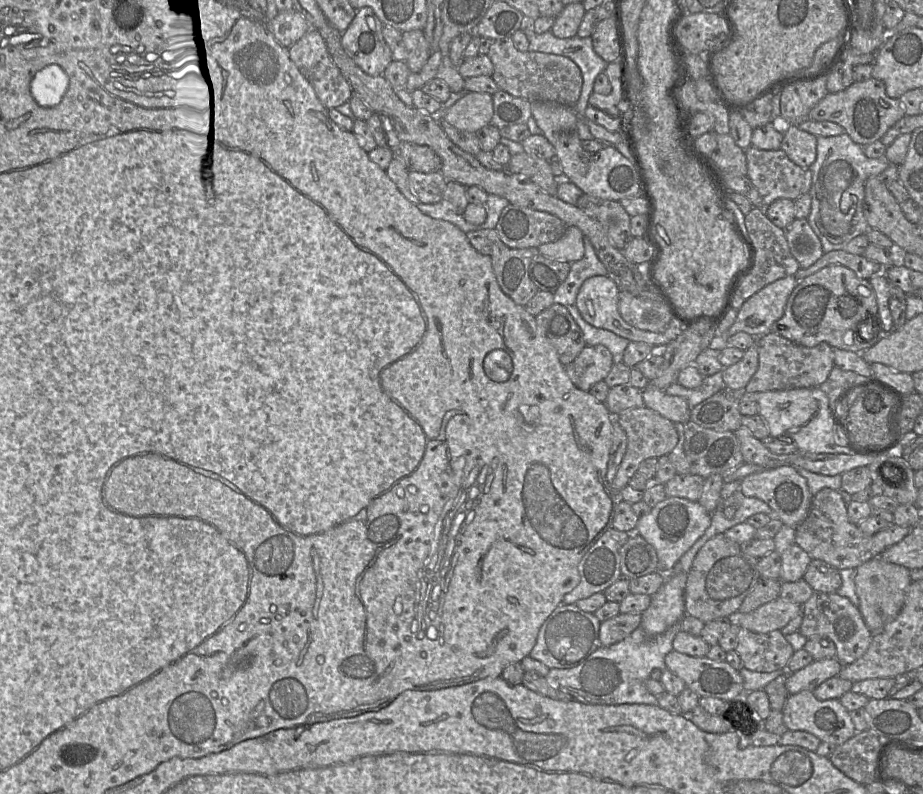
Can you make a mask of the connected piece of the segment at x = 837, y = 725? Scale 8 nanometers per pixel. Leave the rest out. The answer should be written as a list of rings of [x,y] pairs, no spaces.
[[[809,690],[789,695],[782,709],[782,714],[784,725],[788,730],[809,732],[821,742],[826,742],[830,745],[841,745],[856,733],[849,711],[838,699],[819,700]]]

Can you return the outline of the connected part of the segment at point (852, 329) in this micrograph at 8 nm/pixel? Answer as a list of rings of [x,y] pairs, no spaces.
[[[831,265],[798,282],[787,300],[783,316],[773,324],[771,332],[805,347],[814,347],[826,342],[833,348],[861,353],[881,340],[878,337],[869,343],[865,342],[864,339],[869,338],[869,326],[866,329],[862,327],[860,331],[858,330],[858,325],[867,321],[879,325],[877,311],[875,292],[869,280],[857,277],[854,271],[844,266]]]

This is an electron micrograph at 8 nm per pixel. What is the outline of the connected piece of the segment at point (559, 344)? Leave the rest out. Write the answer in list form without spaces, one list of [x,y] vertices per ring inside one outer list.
[[[552,304],[536,315],[535,320],[564,366],[573,362],[587,346],[579,326],[569,311],[560,304]]]

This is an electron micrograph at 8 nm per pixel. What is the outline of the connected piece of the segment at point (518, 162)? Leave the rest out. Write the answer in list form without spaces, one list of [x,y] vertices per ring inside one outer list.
[[[522,152],[511,156],[506,169],[528,178],[547,194],[556,197],[558,184],[548,161]]]

